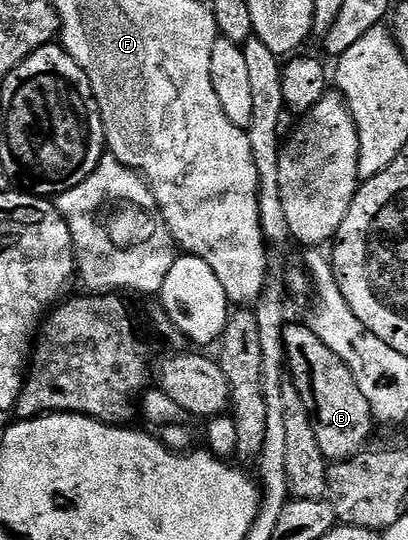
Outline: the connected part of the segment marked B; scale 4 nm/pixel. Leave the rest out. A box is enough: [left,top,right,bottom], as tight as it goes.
[283,323,373,462]

